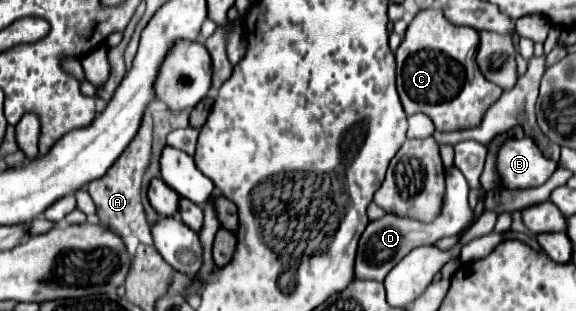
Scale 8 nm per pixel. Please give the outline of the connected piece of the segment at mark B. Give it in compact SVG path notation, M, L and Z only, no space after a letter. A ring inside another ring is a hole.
M509 138L497 152L497 172L507 190L537 188L549 180L557 162L543 156L531 138Z

